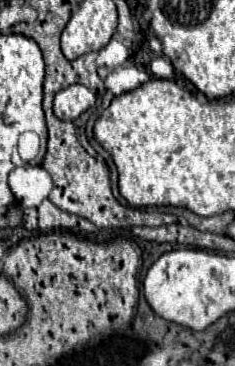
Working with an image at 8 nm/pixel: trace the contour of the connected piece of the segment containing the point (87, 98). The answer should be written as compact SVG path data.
M72 84L68 88L62 88L54 98L54 114L60 120L76 120L82 112L86 112L90 106L94 106L96 98L94 94L82 86Z

